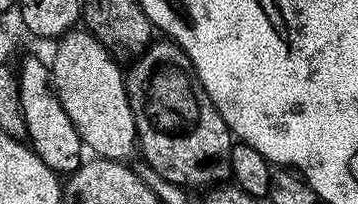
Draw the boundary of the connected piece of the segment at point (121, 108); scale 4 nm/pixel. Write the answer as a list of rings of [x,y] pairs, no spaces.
[[[70,30],[60,37],[58,44],[61,45],[58,46],[53,60],[51,59],[51,75],[53,86],[57,89],[57,97],[63,106],[63,110],[67,110],[67,118],[71,118],[75,130],[81,136],[82,145],[88,151],[89,148],[93,151],[90,153],[96,154],[102,160],[128,161],[134,155],[138,142],[137,127],[135,126],[133,111],[129,105],[129,90],[126,77],[123,75],[123,68],[121,72],[120,66],[117,65],[120,63],[115,59],[113,53],[108,52],[93,37],[92,32],[88,30],[77,31]]]

